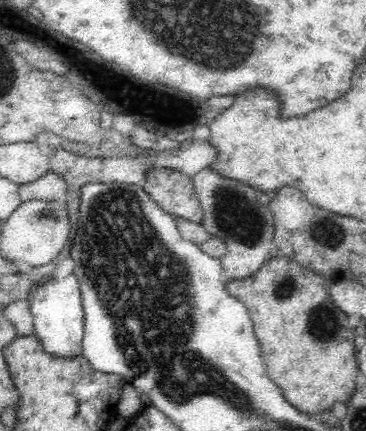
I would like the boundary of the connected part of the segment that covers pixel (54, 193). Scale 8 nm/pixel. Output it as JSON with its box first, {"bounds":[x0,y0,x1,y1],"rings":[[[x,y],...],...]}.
{"bounds":[18,170,67,202],"rings":[[[50,170],[44,176],[40,176],[38,180],[28,184],[18,185],[19,197],[22,202],[32,200],[64,200],[67,191],[67,184],[60,174],[56,174]]]}

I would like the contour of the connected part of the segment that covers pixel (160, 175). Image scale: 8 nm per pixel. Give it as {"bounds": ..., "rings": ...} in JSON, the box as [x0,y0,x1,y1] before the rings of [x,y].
{"bounds":[143,165,203,224],"rings":[[[154,165],[145,174],[143,188],[162,211],[174,218],[201,224],[203,211],[190,174]]]}

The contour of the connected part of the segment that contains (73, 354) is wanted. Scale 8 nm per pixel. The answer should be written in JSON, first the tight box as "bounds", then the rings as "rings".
{"bounds":[30,273,84,359],"rings":[[[74,273],[58,280],[38,281],[30,294],[35,335],[48,355],[60,359],[74,359],[82,355],[84,313],[81,290]]]}

